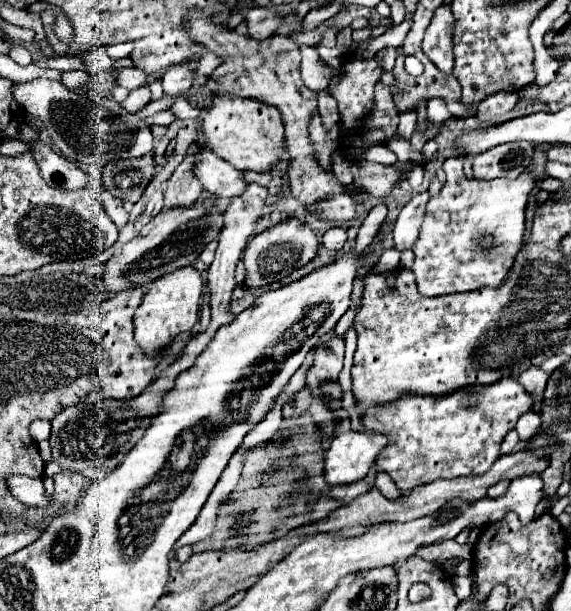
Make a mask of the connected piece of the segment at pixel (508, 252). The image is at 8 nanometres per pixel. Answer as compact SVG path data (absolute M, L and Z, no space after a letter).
M450 157L444 161L444 171L448 175L446 185L438 195L434 195L424 213L420 237L414 243L414 255L416 261L412 265L412 273L416 275L416 285L420 295L424 297L440 297L450 293L466 293L480 287L498 287L508 271L512 269L514 257L522 247L524 237L524 213L526 213L526 201L528 193L534 187L534 175L522 173L518 179L506 179L506 181L476 181L466 179L462 161L458 157Z

